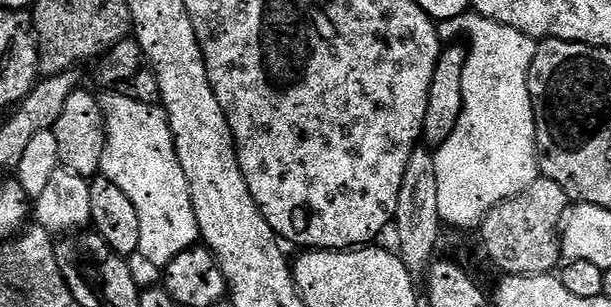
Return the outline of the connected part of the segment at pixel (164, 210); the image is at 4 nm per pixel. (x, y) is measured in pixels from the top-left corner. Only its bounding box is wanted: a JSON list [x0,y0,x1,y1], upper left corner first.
[101,92,200,263]

